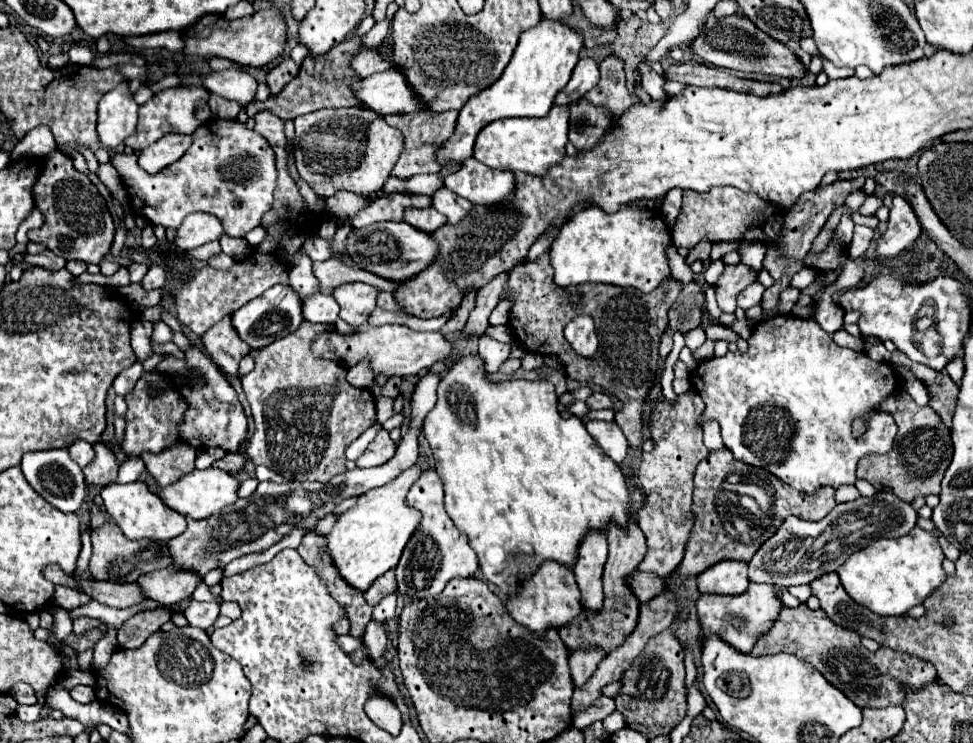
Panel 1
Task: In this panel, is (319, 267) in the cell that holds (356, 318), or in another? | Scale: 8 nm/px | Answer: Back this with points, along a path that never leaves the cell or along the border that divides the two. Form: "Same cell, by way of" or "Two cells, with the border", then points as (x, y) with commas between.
Two cells, with the border (333, 295), (336, 288), (339, 288), (342, 284), (350, 284), (352, 282), (364, 282), (365, 284), (380, 288), (383, 292)

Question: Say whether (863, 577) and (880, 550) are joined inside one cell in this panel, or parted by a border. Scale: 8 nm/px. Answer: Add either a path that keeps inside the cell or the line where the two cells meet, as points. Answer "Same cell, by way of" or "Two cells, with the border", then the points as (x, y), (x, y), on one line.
Same cell, by way of (877, 564)

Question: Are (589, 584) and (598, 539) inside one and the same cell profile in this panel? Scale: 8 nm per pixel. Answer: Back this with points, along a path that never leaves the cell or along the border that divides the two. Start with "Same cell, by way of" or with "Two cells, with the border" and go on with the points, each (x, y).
Same cell, by way of (598, 561)

